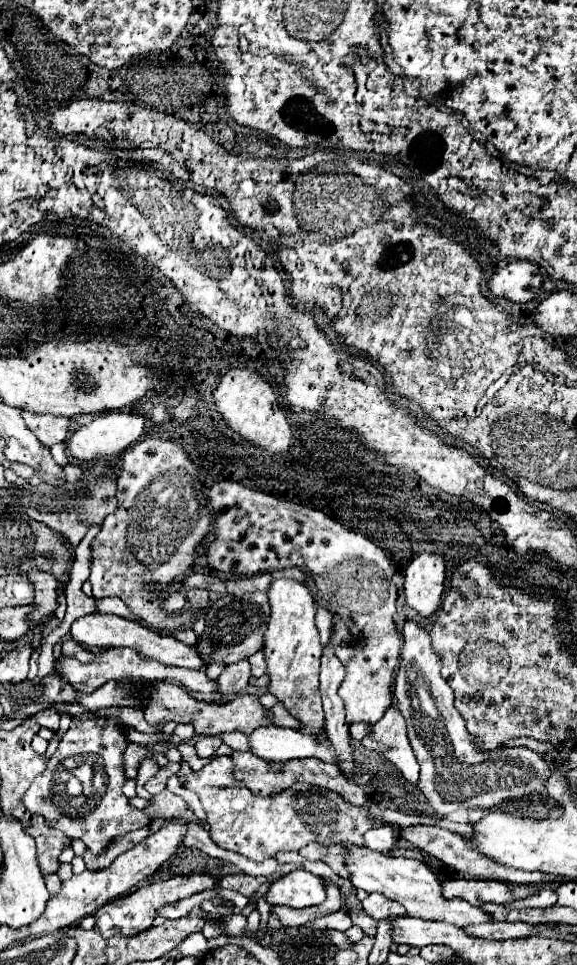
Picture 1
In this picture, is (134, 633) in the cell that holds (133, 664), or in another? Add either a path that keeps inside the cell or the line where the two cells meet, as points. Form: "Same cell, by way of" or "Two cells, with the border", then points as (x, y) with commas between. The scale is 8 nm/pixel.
Two cells, with the border (96, 651), (111, 647), (126, 647), (135, 651), (144, 660), (158, 661), (160, 664), (173, 667), (205, 670)

